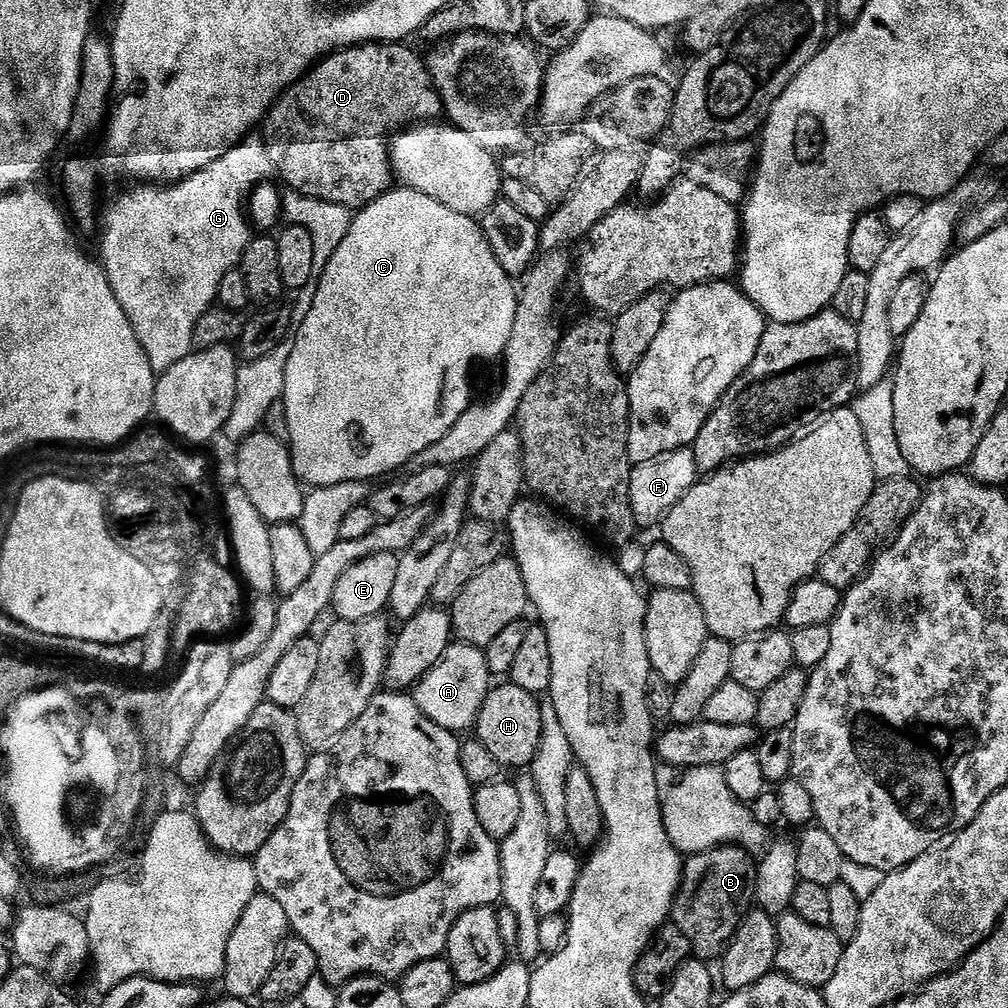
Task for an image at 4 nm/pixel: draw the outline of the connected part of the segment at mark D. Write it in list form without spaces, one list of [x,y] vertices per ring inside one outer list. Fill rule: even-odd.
[[[373,42],[341,48],[313,63],[307,73],[273,103],[262,121],[262,139],[275,175],[280,175],[291,191],[359,210],[393,187],[389,137],[409,126],[435,121],[444,111],[425,61],[408,46],[404,42]]]

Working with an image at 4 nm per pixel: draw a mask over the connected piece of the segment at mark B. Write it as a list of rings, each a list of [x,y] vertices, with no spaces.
[[[721,844],[719,848],[691,853],[683,861],[680,888],[672,903],[670,920],[682,930],[686,942],[690,942],[693,957],[715,961],[732,941],[744,917],[753,911],[757,861],[752,856],[749,849]]]

